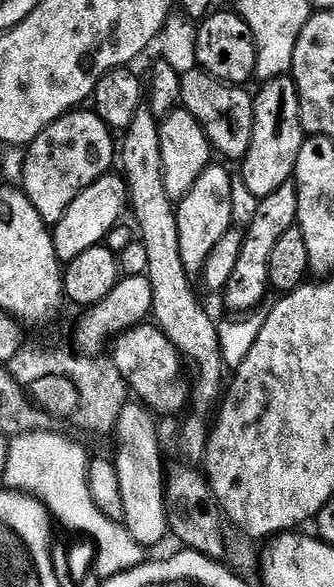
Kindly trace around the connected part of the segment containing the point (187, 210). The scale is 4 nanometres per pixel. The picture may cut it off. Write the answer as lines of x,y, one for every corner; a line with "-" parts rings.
218,162
210,163
203,174
196,179
195,186
184,199
178,201
176,226
179,232
179,250
186,269
193,272
202,271
203,265
210,256
217,242
226,236
234,225
231,208
231,177

